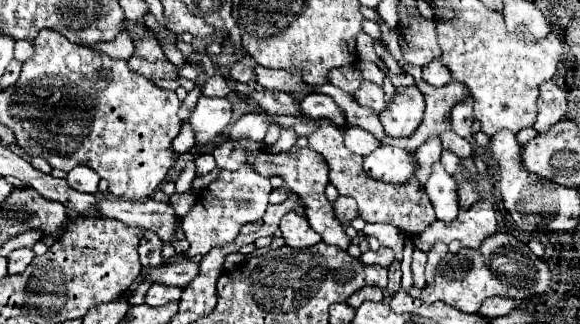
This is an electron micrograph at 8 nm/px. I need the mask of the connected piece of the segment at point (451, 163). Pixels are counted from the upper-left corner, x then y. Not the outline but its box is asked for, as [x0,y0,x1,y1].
[441,150,463,176]

